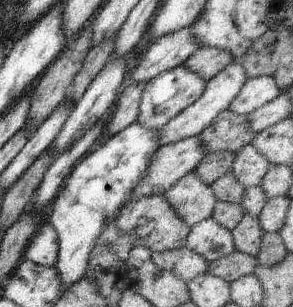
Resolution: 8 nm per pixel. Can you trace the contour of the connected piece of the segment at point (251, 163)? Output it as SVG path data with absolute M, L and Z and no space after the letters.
M247 144L235 152L235 158L233 176L244 188L260 186L270 164L265 156L253 144Z

